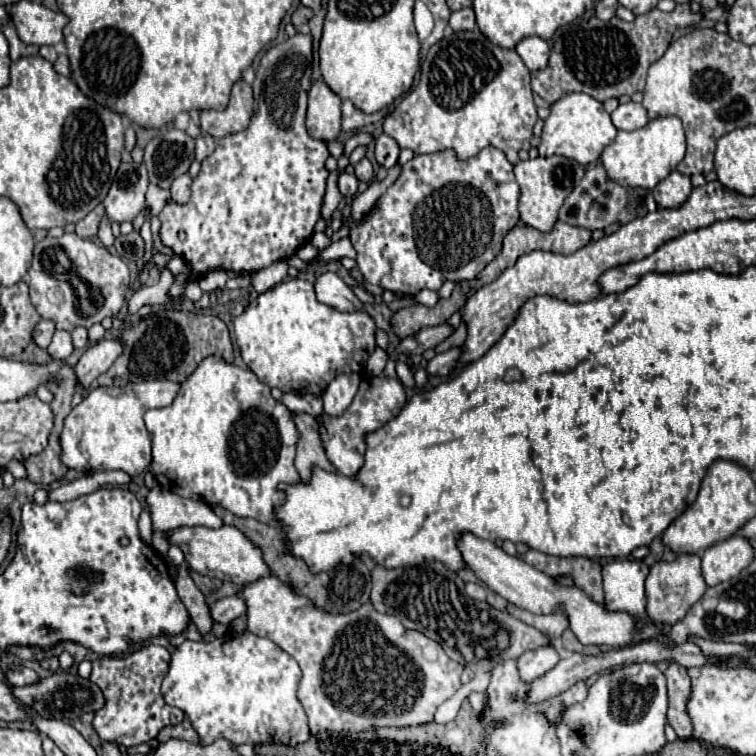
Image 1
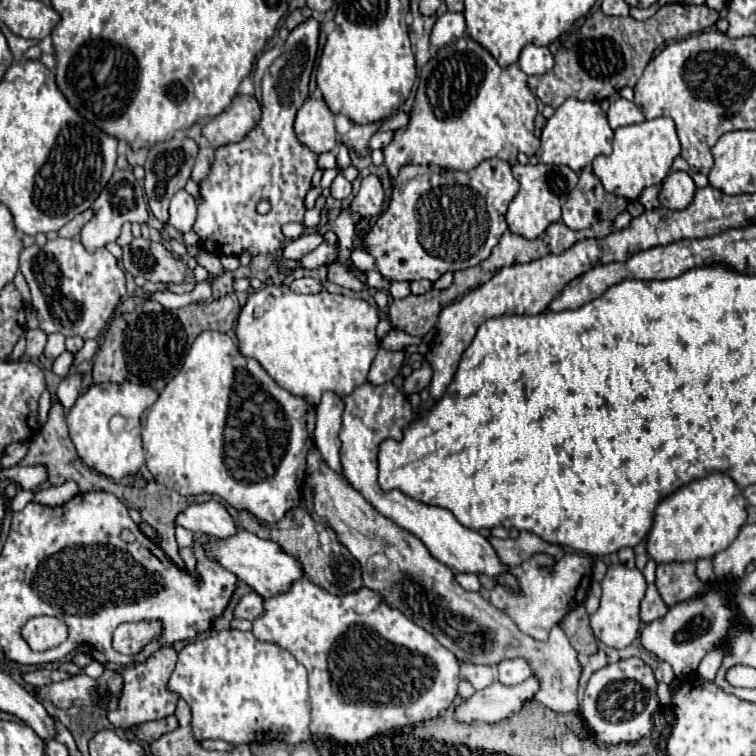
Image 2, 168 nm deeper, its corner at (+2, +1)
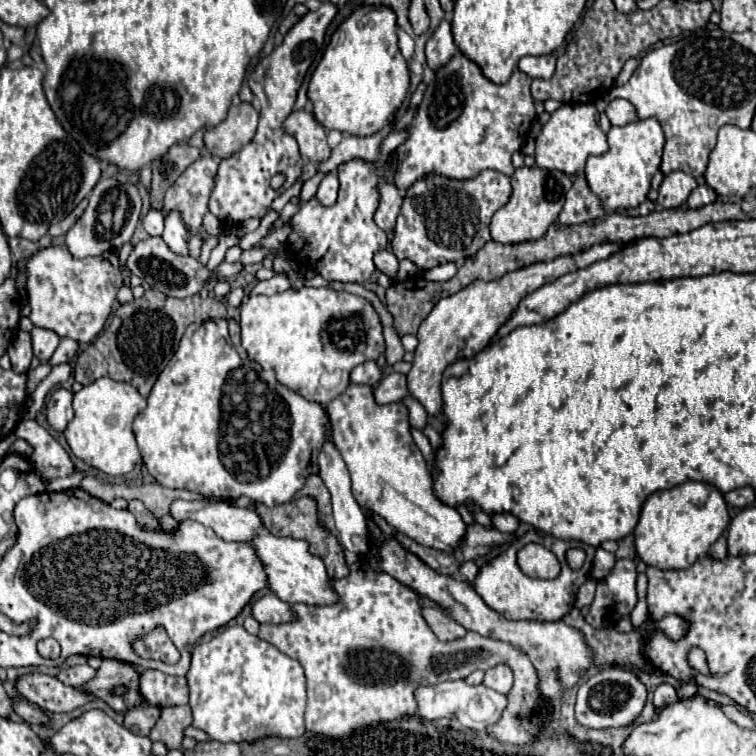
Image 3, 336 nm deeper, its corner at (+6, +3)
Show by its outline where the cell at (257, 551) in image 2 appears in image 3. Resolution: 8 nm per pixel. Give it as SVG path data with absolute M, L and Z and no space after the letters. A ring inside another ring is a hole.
M263 530L251 544L257 548L259 558L267 568L269 588L281 600L287 600L289 604L309 604L309 606L327 606L339 600L339 594L331 588L331 578L327 576L323 558L311 554L309 544L305 540L279 538Z

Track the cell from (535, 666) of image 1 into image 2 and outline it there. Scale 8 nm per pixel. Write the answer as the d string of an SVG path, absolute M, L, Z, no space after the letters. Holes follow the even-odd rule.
M513 658L513 660L503 660L499 666L499 682L501 684L507 684L507 686L513 686L513 684L519 684L523 680L527 680L533 670L529 666L527 660L523 658Z

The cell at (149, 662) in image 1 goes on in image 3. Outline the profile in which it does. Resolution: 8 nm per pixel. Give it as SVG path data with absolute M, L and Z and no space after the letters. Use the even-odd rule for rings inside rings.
M145 670L141 674L141 694L151 706L177 706L187 704L189 686L187 678L169 676L159 670Z

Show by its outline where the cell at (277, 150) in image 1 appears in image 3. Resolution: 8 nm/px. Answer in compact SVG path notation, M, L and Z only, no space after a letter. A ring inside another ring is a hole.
M323 2L319 6L319 10L307 12L287 32L283 44L277 46L261 62L261 66L265 70L263 70L263 78L259 82L261 82L261 88L263 88L263 94L265 94L265 102L261 104L261 116L259 116L257 132L247 146L243 146L237 154L233 154L231 158L227 158L219 164L219 172L217 172L217 178L215 178L215 188L213 188L211 200L209 200L209 210L217 218L225 220L225 226L239 224L247 218L263 218L269 210L269 204L281 192L285 192L289 186L293 186L293 182L301 176L303 158L299 156L299 146L297 146L295 138L289 136L283 130L283 122L293 110L297 90L299 90L309 66L313 64L313 56L317 54L317 48L323 46L327 28L331 26L335 16L337 16L337 6L331 4L331 2ZM277 172L285 174L285 184L279 190L273 190L271 188L271 178Z

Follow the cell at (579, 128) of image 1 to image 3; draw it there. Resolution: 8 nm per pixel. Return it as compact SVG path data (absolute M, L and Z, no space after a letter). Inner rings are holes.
M563 104L551 114L549 122L537 136L535 164L545 170L561 170L567 176L575 176L583 172L585 160L589 156L601 156L607 150L607 138L605 132L599 128L599 112L595 104Z

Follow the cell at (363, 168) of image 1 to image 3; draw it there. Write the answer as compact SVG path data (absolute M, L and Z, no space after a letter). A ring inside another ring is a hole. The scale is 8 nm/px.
M383 182L379 188L379 208L375 212L375 224L379 228L383 228L385 232L393 232L395 228L395 220L401 212L401 204L403 204L403 196L399 194L397 186L393 182Z

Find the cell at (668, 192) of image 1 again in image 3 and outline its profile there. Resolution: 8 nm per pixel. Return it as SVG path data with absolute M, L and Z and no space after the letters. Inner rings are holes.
M671 172L663 178L659 186L659 198L657 204L663 208L679 208L687 202L689 194L697 188L697 182L693 176L685 172Z

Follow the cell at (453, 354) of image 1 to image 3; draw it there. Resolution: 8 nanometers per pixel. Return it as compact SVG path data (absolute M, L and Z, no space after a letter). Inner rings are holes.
M397 372L383 378L373 390L373 396L375 396L377 404L401 402L405 394L407 394L407 378L403 374L397 374Z

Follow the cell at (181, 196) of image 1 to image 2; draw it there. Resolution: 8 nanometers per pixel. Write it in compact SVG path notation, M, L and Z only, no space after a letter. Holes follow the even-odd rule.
M179 190L171 198L171 208L169 208L169 226L173 226L179 232L191 230L195 222L195 200L189 192Z

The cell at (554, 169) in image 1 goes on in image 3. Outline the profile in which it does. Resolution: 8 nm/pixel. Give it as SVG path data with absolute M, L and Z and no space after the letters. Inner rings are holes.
M517 168L511 176L513 194L509 202L499 208L491 220L491 238L501 244L519 244L529 240L539 240L551 224L557 222L557 216L563 208L563 200L567 190L571 188L571 178L559 170L543 170L543 168Z

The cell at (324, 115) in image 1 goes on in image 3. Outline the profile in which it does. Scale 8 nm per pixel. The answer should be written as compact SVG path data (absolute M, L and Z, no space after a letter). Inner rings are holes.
M293 110L283 122L283 128L297 140L299 152L305 160L319 164L329 158L331 150L327 146L327 132L313 114L305 110Z

